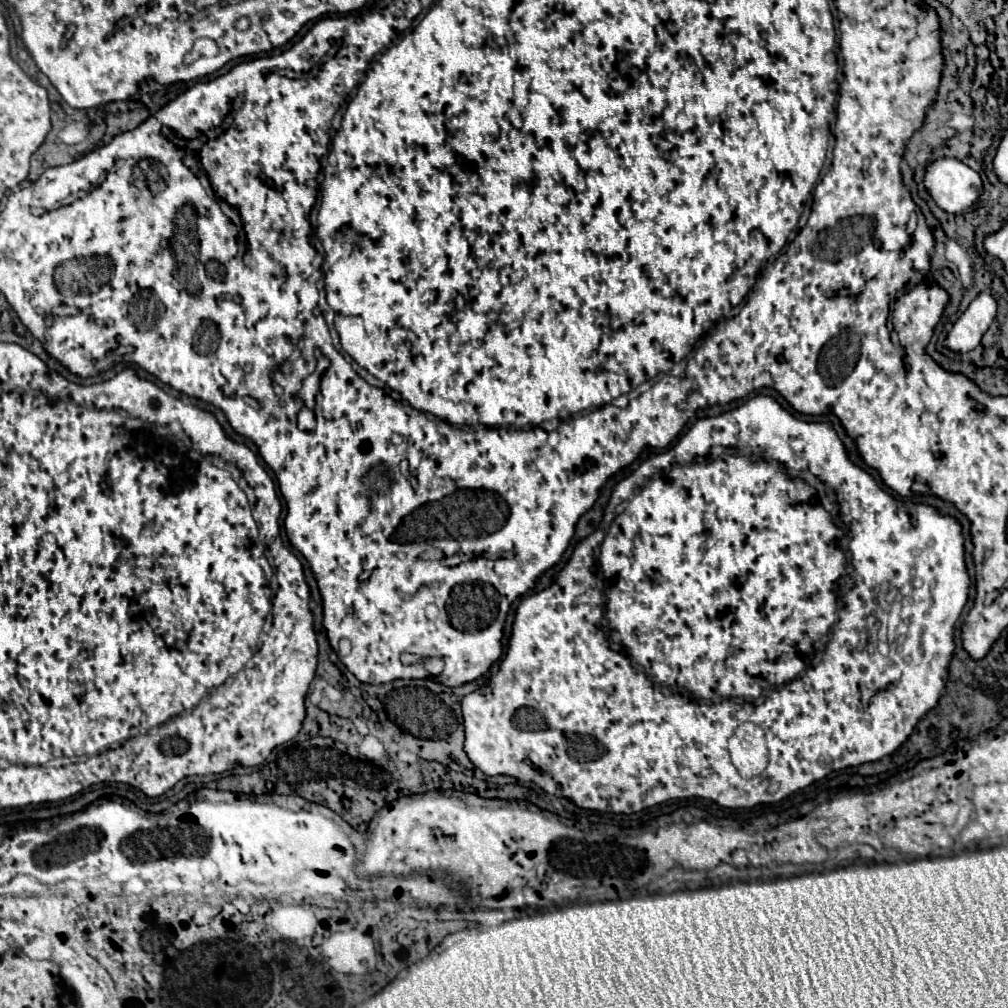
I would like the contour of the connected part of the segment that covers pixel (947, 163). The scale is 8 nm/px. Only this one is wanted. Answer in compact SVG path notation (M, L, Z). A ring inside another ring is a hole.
M944 157L932 163L926 173L926 187L934 201L948 213L966 215L982 207L982 177L958 159Z

